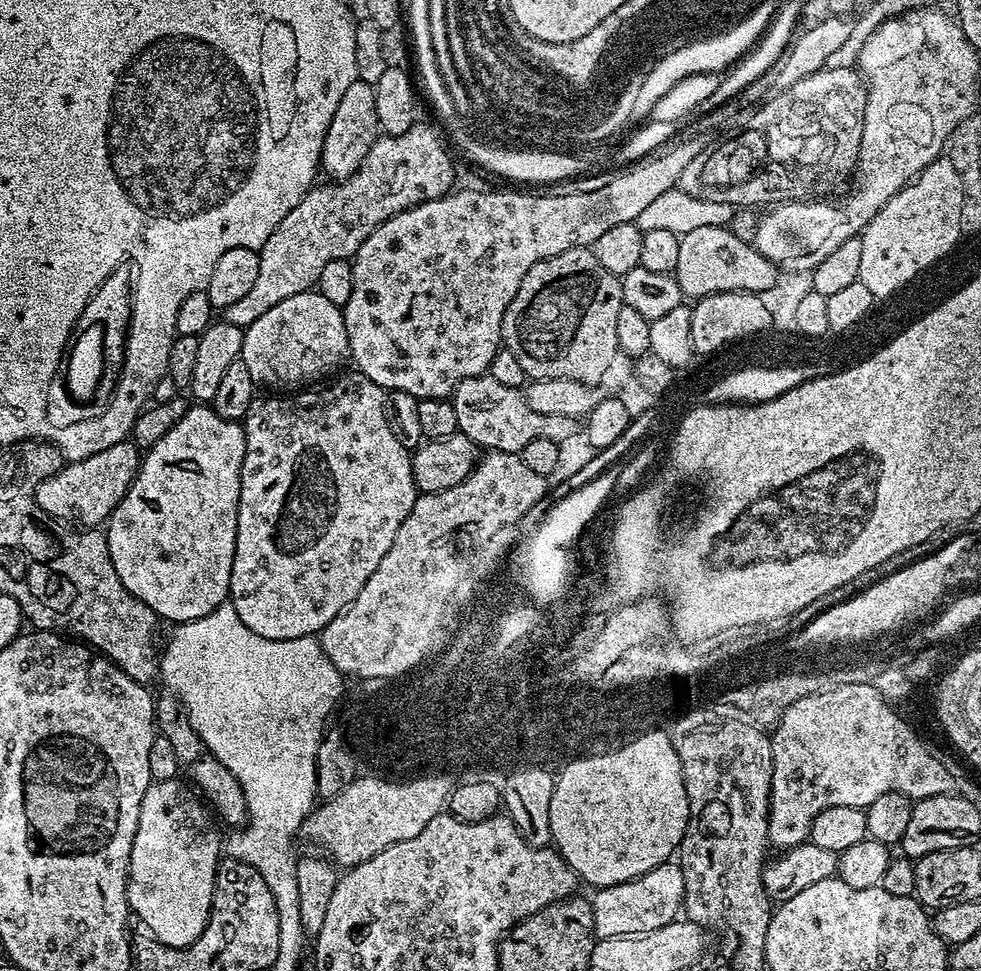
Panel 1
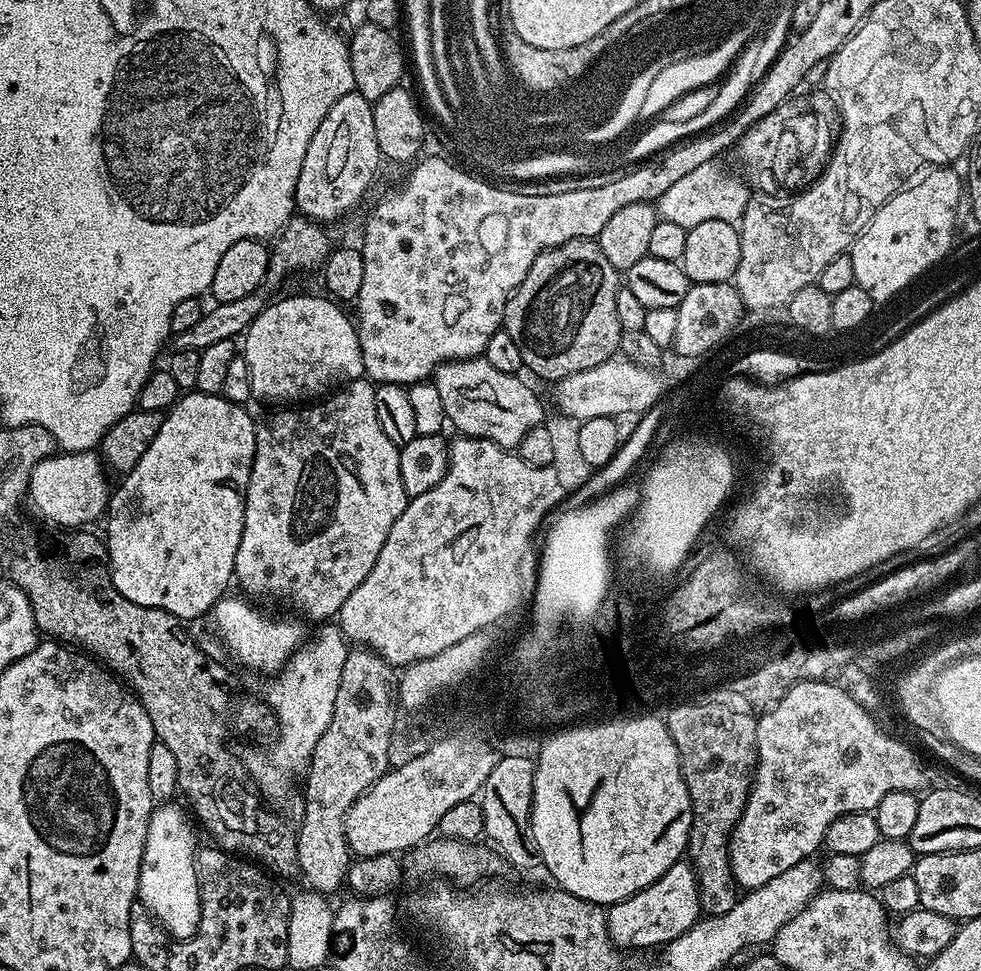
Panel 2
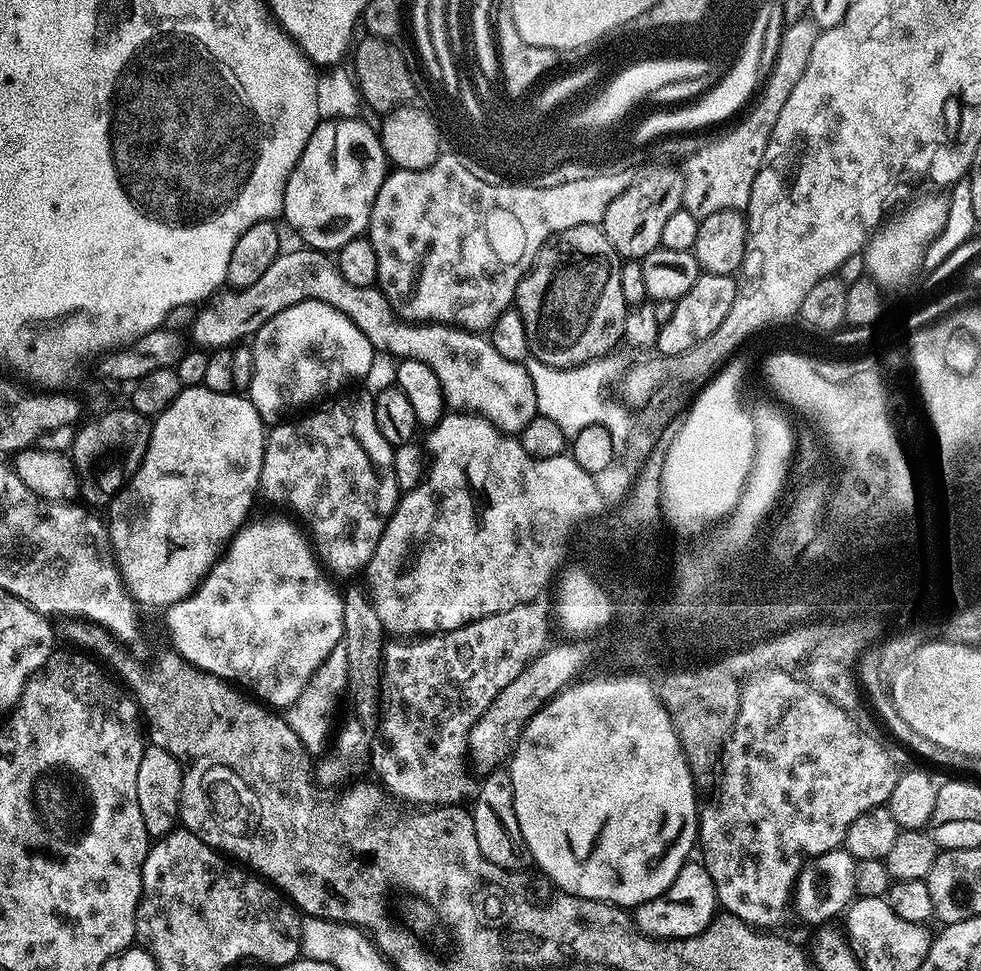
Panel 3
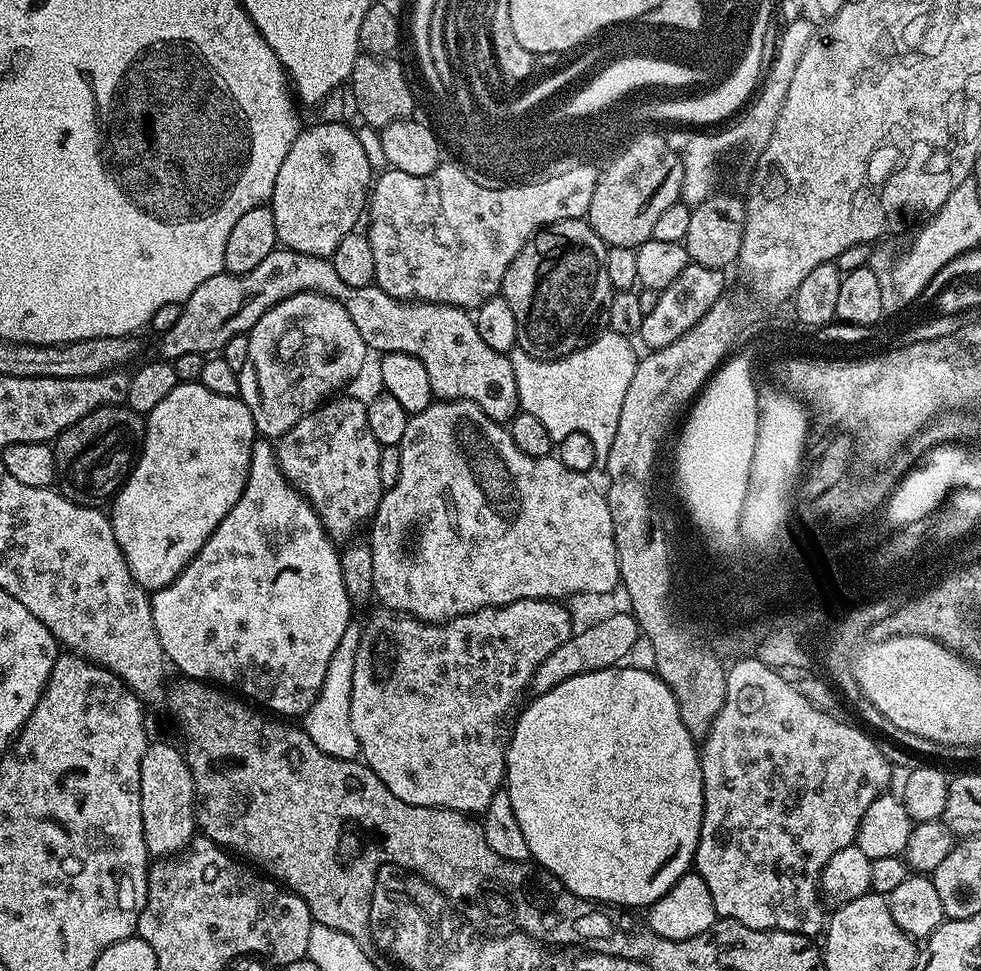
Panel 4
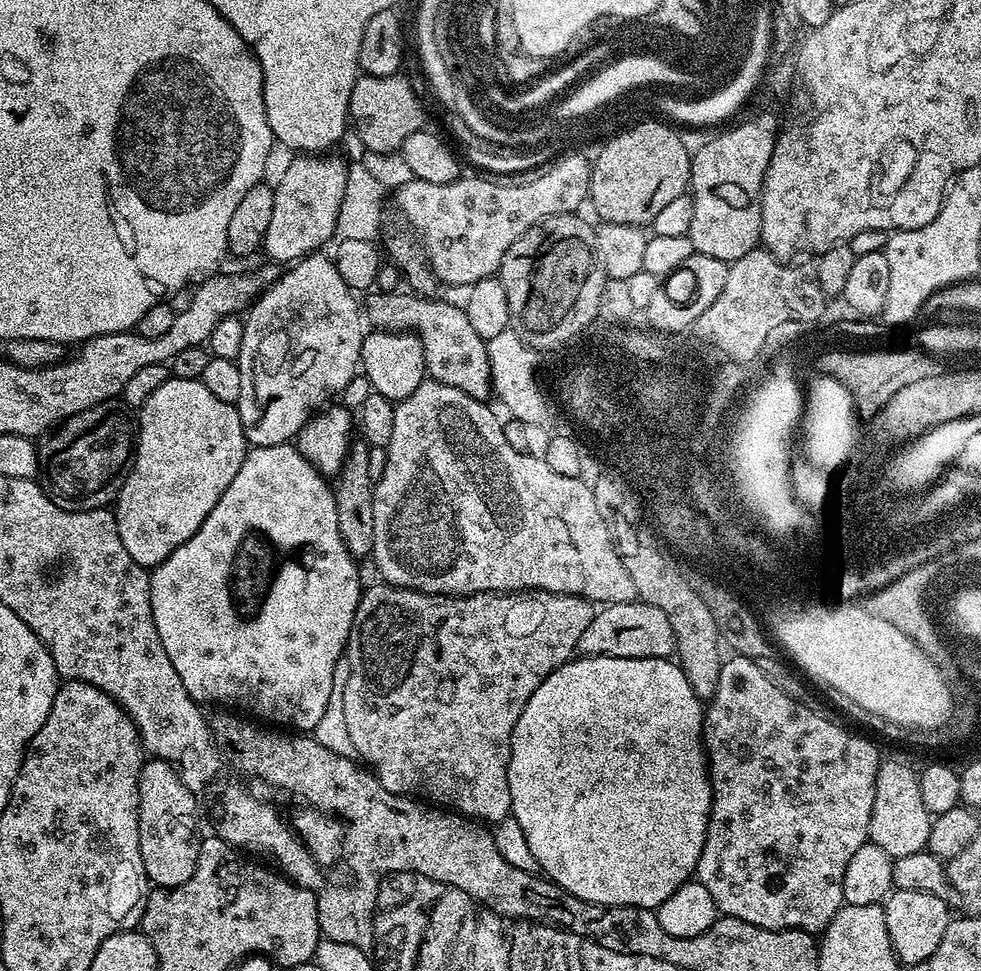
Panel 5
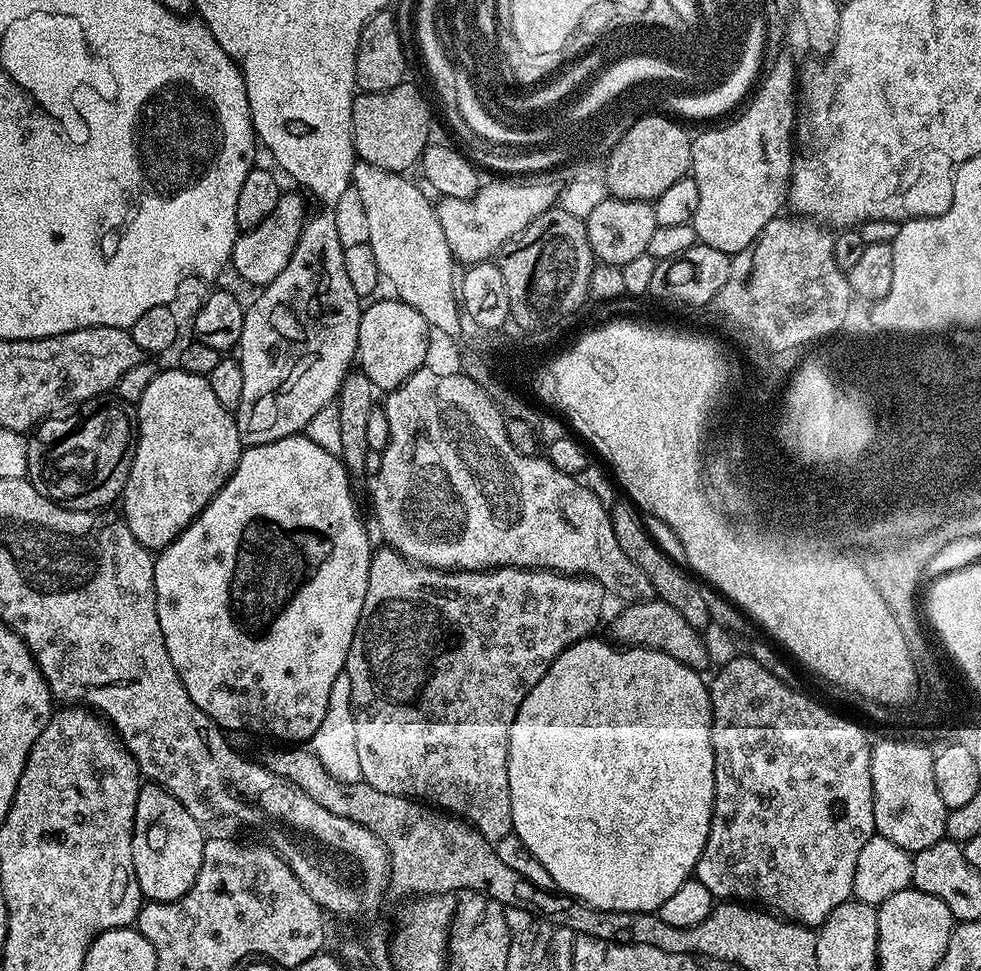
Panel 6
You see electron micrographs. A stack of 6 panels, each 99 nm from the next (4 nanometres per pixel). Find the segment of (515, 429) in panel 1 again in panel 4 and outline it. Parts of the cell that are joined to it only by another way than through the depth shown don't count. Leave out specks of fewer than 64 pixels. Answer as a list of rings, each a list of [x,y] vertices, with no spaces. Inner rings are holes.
[[[283,246],[266,254],[265,260],[246,274],[236,276],[233,272],[222,271],[214,278],[206,278],[206,282],[183,301],[178,322],[159,337],[159,355],[173,362],[191,352],[219,353],[230,338],[251,332],[266,310],[303,292],[317,292],[338,301],[346,314],[350,314],[350,322],[358,326],[362,342],[373,353],[401,352],[418,358],[422,366],[426,366],[426,374],[430,374],[433,397],[469,400],[497,422],[508,422],[516,416],[518,387],[509,357],[498,350],[490,350],[490,346],[482,342],[475,319],[465,309],[449,304],[396,300],[375,284],[361,288],[346,286],[335,272],[331,259],[302,254]]]

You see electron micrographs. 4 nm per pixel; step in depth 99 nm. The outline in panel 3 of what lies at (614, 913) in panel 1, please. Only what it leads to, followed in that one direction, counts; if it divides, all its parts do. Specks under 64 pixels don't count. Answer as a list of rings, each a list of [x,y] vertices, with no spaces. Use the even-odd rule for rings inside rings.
[[[689,859],[678,870],[678,878],[658,898],[637,904],[634,909],[634,923],[646,936],[657,940],[685,940],[691,936],[701,936],[712,925],[712,917],[717,915],[718,901],[716,887],[710,874],[699,859]]]

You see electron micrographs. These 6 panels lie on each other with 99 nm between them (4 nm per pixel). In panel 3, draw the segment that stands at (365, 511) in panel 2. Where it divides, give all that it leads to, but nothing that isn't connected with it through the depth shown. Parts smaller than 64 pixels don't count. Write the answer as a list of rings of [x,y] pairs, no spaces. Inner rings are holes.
[[[341,395],[339,398],[336,398],[341,398],[341,400],[333,399],[331,401],[333,404],[330,405],[329,408],[317,407],[315,410],[312,410],[317,410],[317,412],[312,412],[309,416],[302,417],[301,420],[292,420],[289,424],[280,424],[281,422],[276,422],[267,429],[259,487],[261,489],[272,488],[273,498],[281,500],[284,504],[289,504],[289,506],[300,515],[301,522],[308,524],[309,530],[312,531],[312,536],[310,534],[311,547],[314,549],[319,563],[323,565],[327,571],[329,568],[336,576],[352,576],[355,572],[363,573],[365,569],[367,569],[370,558],[374,554],[374,550],[382,538],[384,528],[387,526],[390,517],[392,517],[392,512],[397,506],[402,491],[399,485],[396,484],[395,462],[393,460],[394,449],[391,444],[386,442],[386,438],[382,438],[382,430],[378,430],[378,422],[374,422],[373,397],[371,395],[343,396],[344,395]]]

